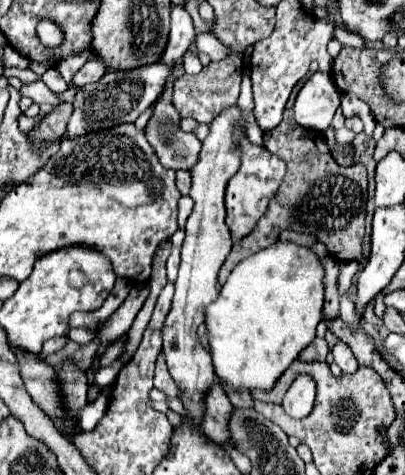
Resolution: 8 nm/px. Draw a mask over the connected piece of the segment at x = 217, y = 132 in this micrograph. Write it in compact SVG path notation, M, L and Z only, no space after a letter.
M237 104L229 106L229 110L221 110L217 118L211 122L211 132L203 140L203 148L199 154L197 166L193 166L193 186L191 186L191 198L195 202L191 216L187 218L185 226L185 242L181 246L181 266L179 266L179 278L175 282L175 296L171 310L167 314L165 326L163 326L163 352L167 358L169 372L173 380L183 390L183 404L189 410L193 422L199 426L203 416L201 398L203 394L215 384L215 372L211 364L211 354L201 346L197 328L205 322L205 308L217 300L219 292L215 288L217 272L223 266L227 254L231 252L231 236L229 228L225 226L225 186L229 178L237 172L237 166L241 164L241 150L237 150L235 132L247 132L247 124L243 120L243 112Z

